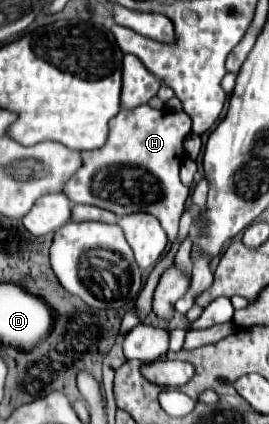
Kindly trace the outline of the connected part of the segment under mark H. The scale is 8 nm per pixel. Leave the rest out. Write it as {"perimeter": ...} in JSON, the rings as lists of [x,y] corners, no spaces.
{"perimeter":[[[140,105],[136,109],[122,109],[116,117],[110,119],[110,137],[106,145],[102,149],[82,153],[84,165],[66,183],[64,193],[74,203],[94,205],[94,207],[112,211],[118,217],[130,215],[130,213],[150,213],[162,223],[170,243],[174,245],[176,233],[178,233],[178,221],[180,221],[180,215],[184,213],[184,203],[190,193],[190,189],[184,187],[178,177],[178,167],[184,159],[182,141],[188,133],[190,133],[190,117],[186,117],[184,111],[182,113],[172,113],[170,109],[158,111],[158,109],[152,109],[150,105]]]}

